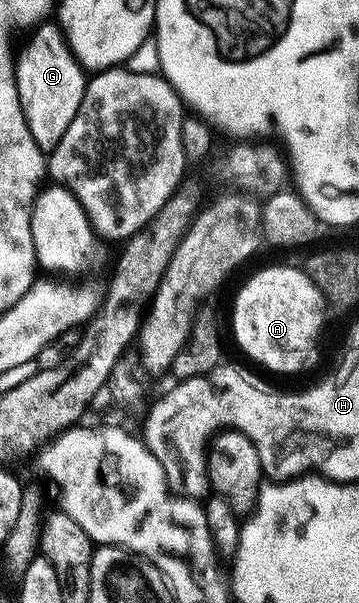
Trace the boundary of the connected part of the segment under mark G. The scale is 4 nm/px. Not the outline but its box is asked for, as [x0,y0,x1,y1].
[16,24,86,152]

